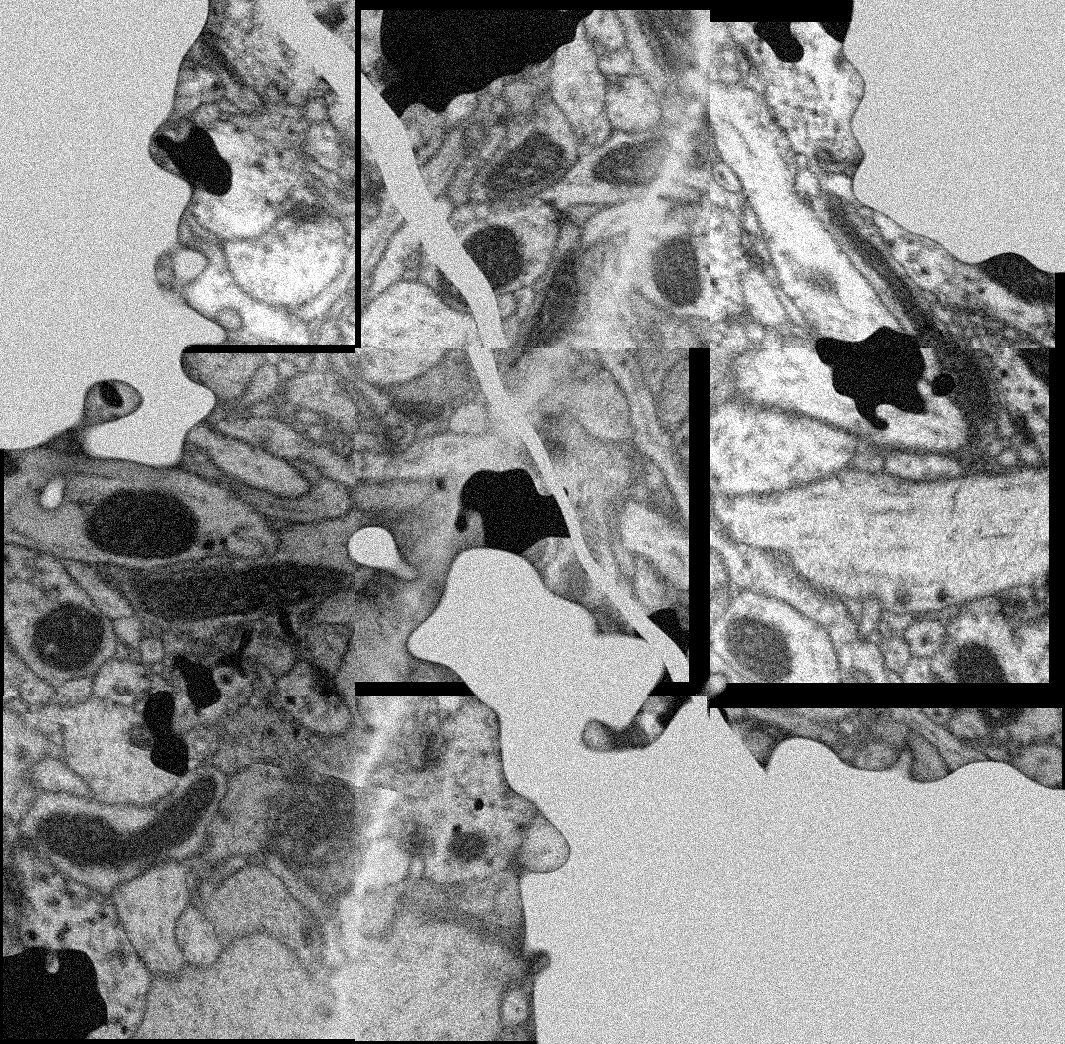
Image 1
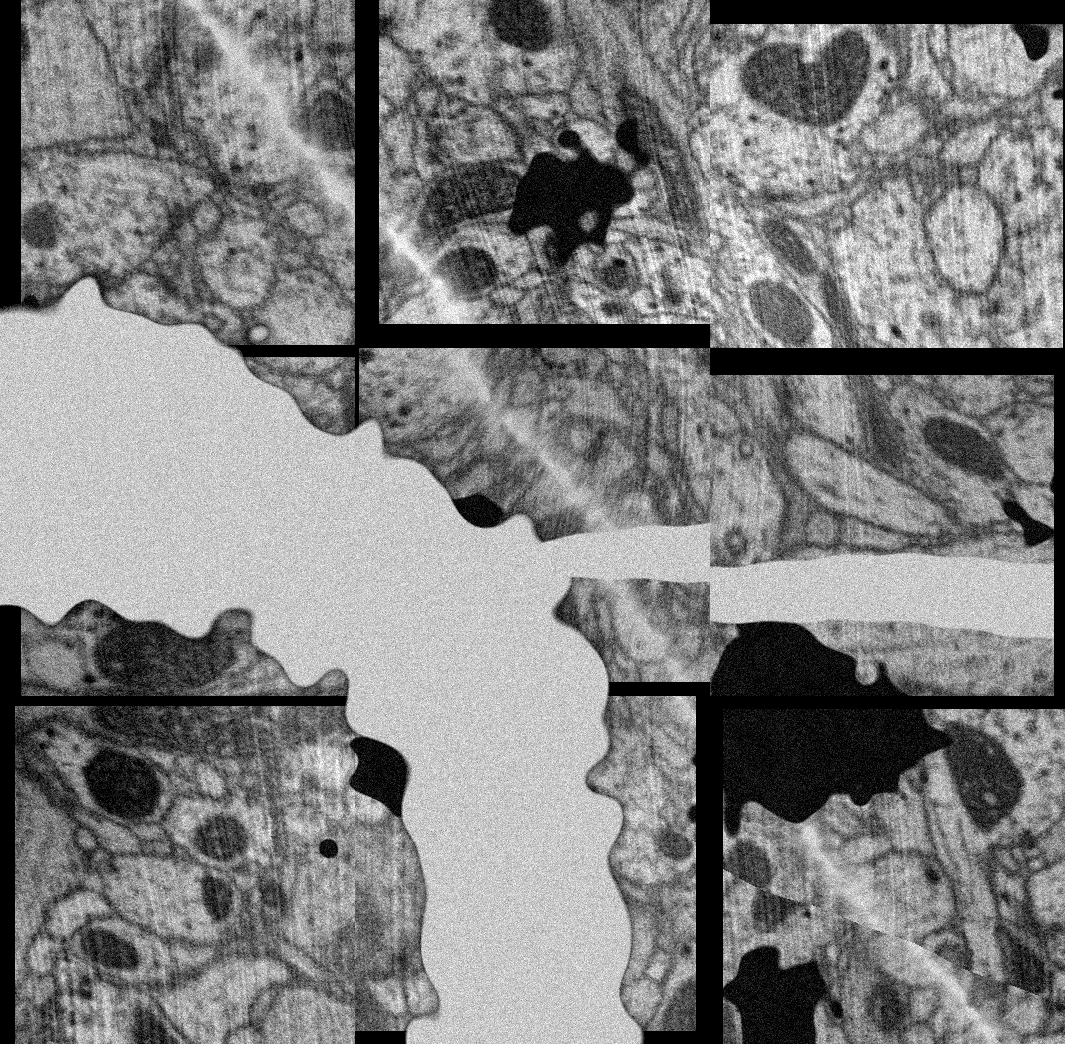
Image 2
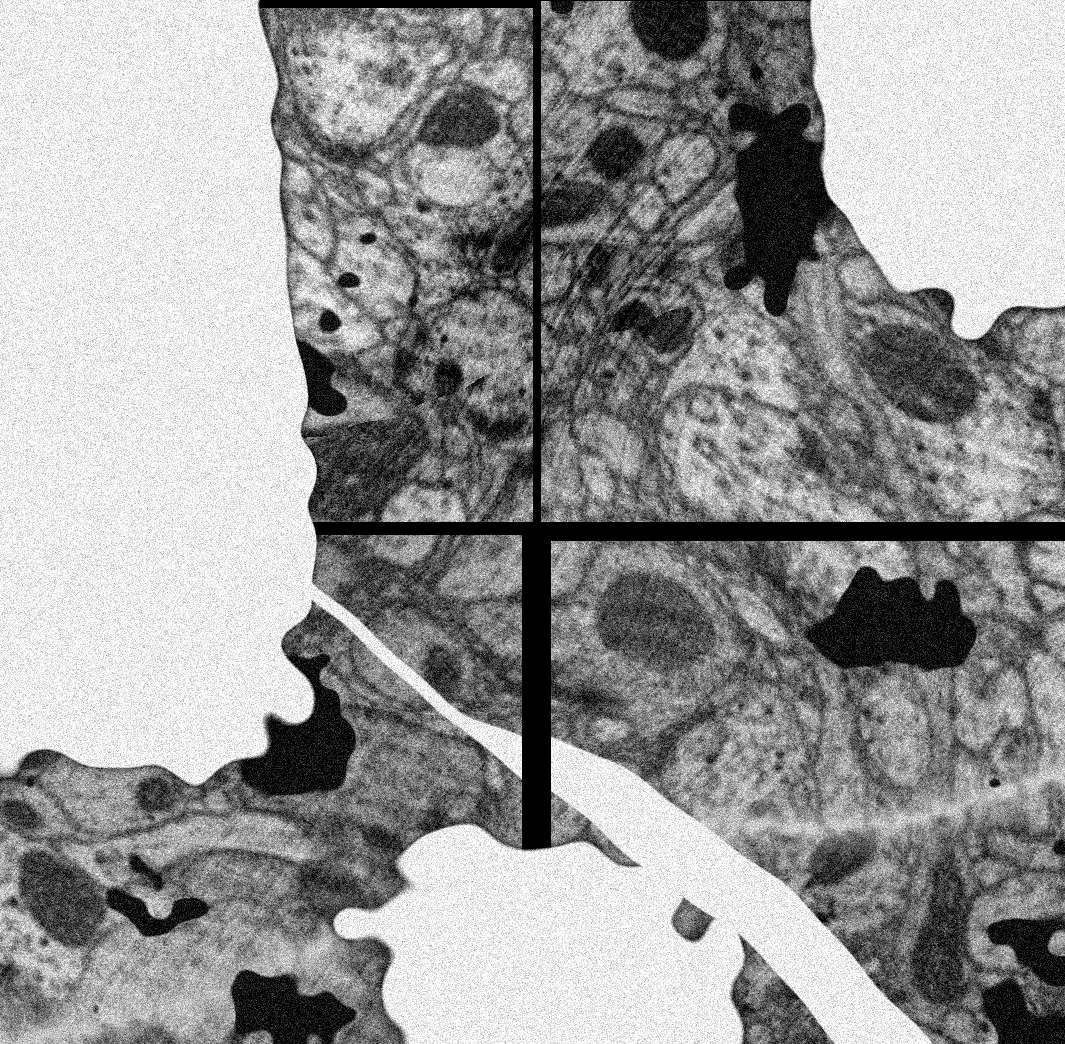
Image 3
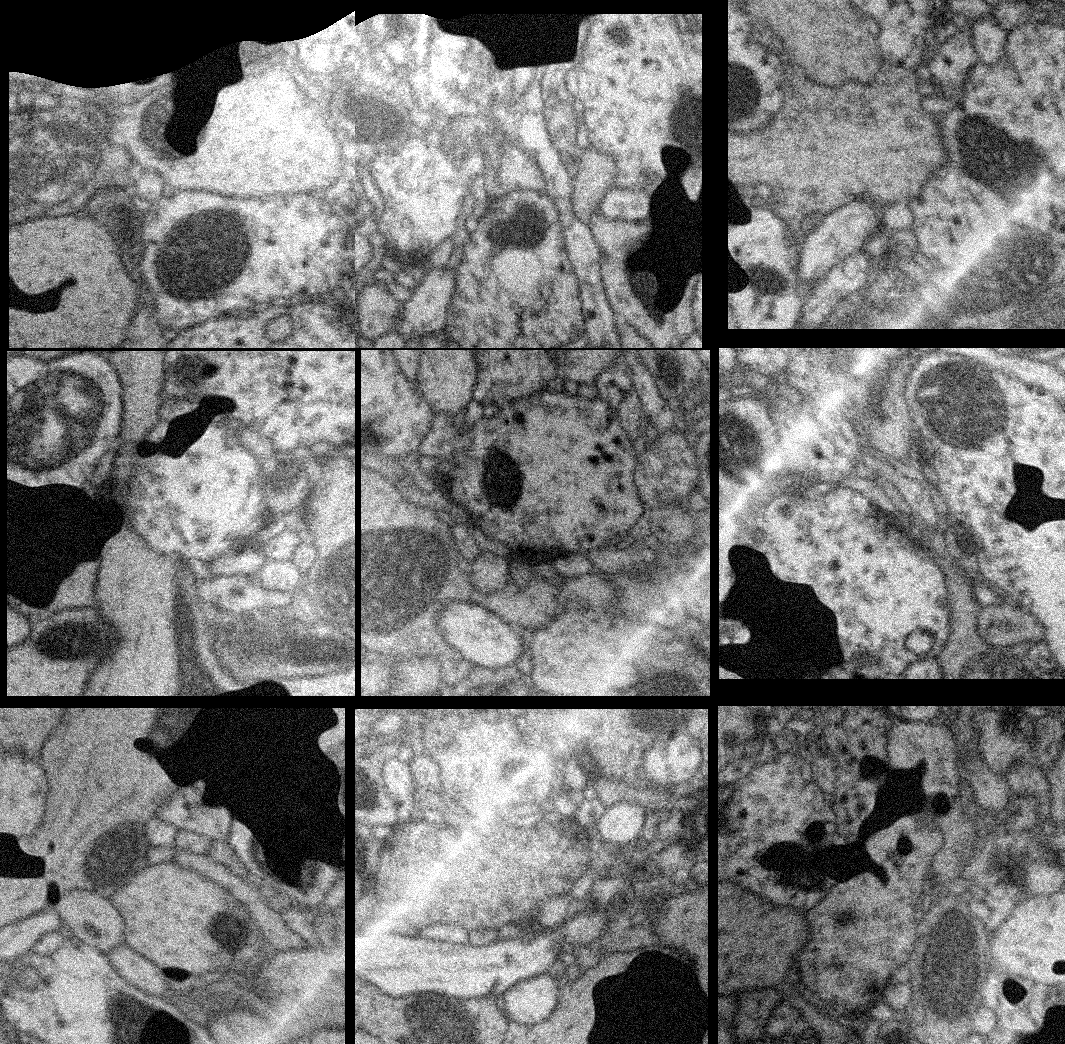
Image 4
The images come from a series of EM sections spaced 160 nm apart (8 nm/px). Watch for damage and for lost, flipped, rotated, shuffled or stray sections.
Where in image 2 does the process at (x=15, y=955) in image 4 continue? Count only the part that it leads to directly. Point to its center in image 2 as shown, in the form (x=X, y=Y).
(x=66, y=916)

